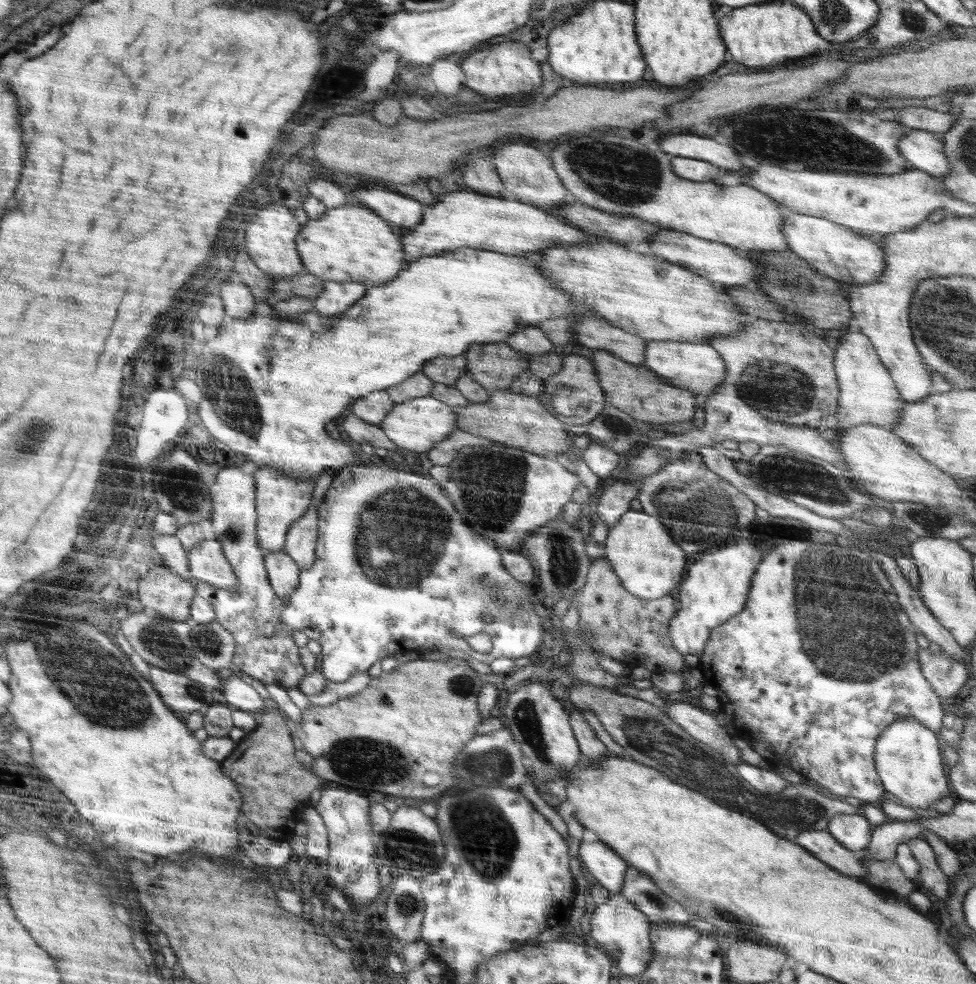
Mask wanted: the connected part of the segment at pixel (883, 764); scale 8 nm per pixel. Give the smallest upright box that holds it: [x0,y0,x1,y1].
[874,718,951,809]

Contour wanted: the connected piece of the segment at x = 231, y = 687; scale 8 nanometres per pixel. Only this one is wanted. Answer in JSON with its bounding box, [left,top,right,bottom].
[219,676,264,714]

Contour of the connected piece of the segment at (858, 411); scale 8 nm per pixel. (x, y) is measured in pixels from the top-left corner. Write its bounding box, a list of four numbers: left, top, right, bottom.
[833,332,905,429]

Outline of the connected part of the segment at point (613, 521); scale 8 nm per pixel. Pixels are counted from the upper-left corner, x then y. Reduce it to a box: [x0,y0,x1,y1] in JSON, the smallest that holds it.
[596,480,639,527]

